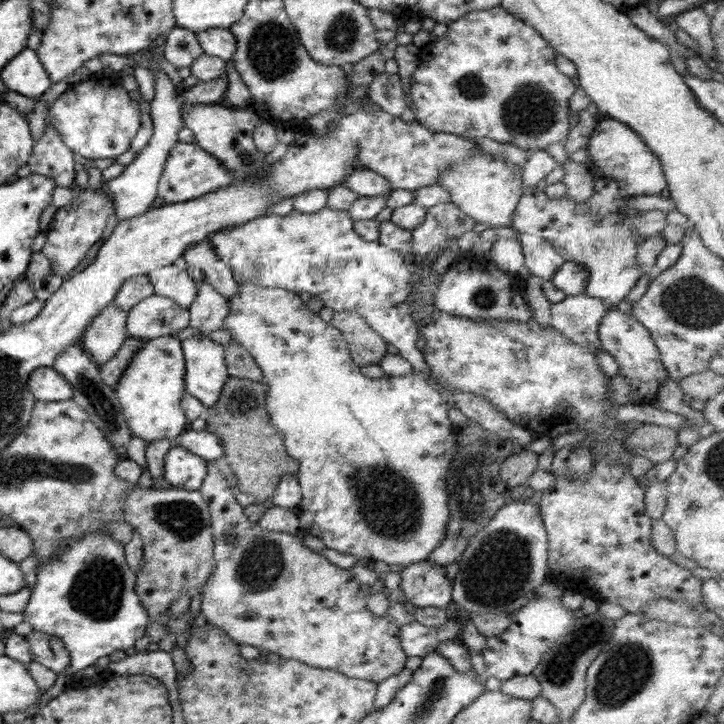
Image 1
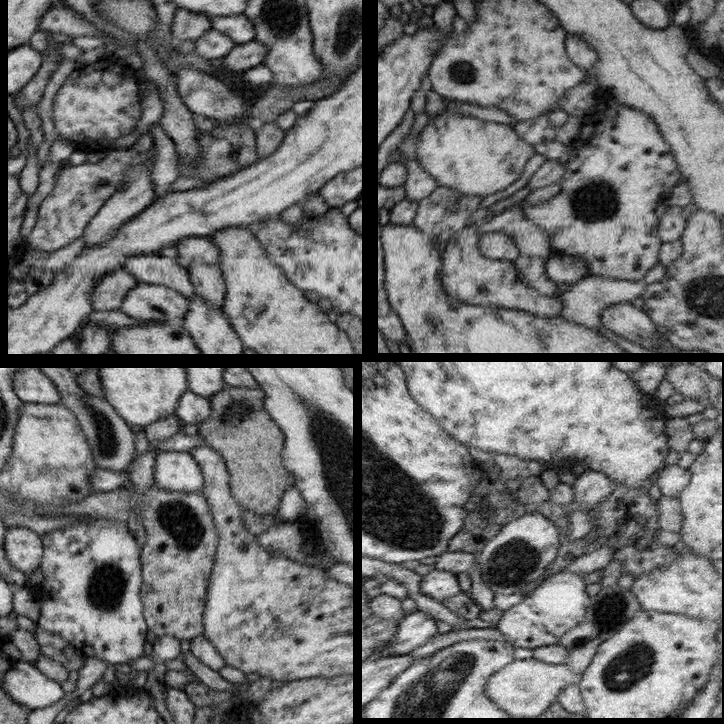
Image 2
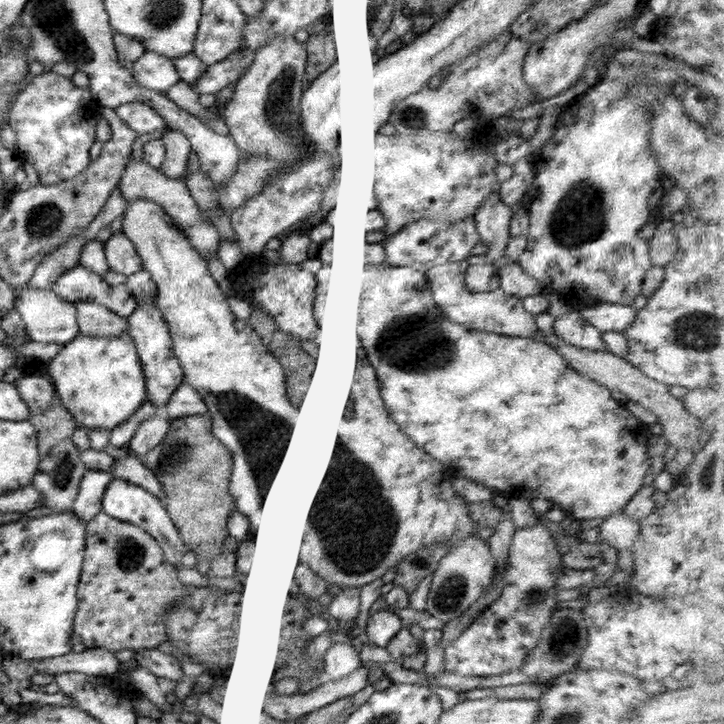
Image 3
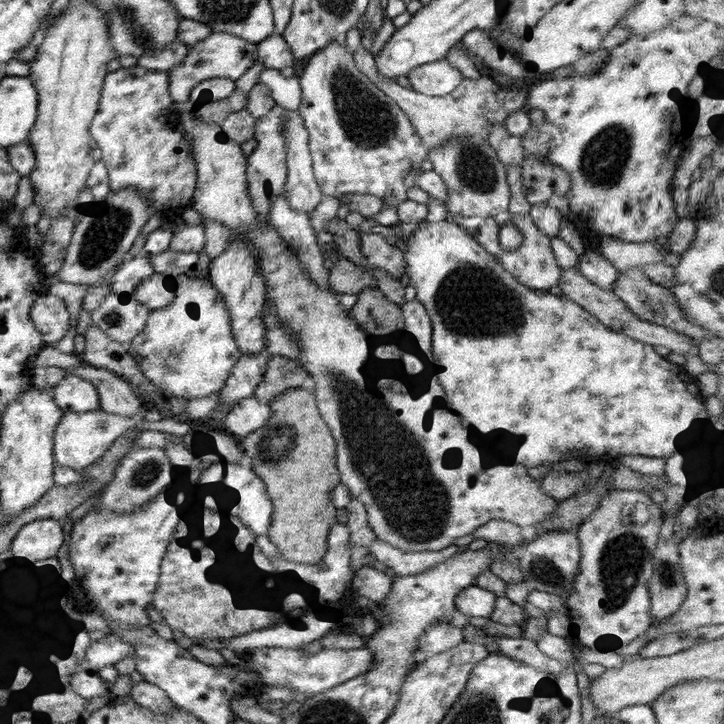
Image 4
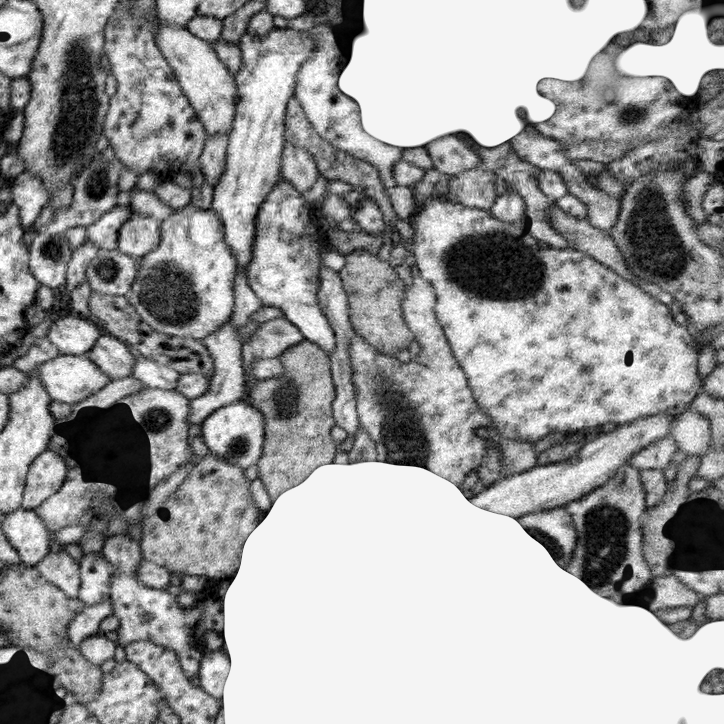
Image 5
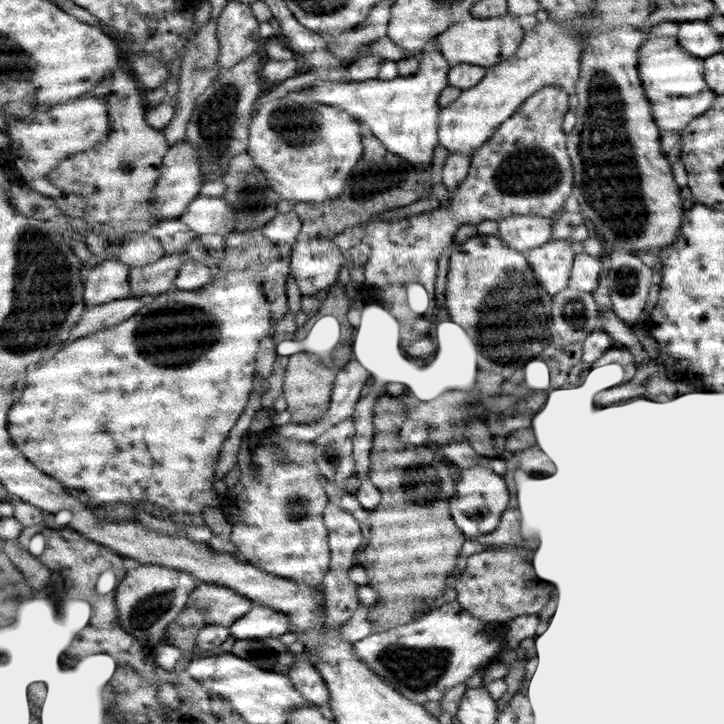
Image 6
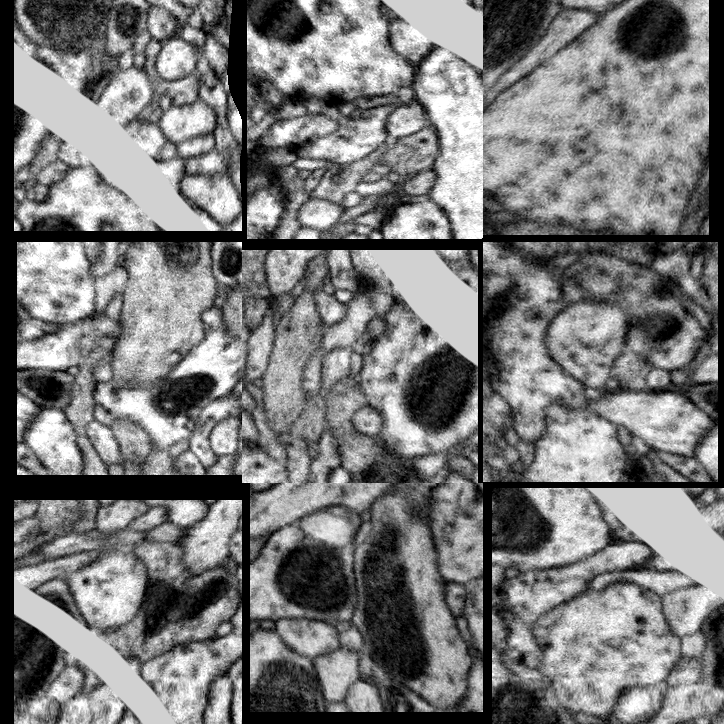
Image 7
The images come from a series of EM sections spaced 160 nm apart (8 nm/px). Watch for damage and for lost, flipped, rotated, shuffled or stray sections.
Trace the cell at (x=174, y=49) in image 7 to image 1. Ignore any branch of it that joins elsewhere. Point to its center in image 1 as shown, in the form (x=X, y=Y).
(x=46, y=385)

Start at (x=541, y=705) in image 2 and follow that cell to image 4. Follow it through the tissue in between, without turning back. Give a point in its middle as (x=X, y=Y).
(x=639, y=683)

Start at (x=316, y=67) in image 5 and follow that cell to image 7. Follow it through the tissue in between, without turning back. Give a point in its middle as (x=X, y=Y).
(x=111, y=588)

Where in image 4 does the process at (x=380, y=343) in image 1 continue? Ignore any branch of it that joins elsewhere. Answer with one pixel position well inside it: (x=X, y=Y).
(x=382, y=322)

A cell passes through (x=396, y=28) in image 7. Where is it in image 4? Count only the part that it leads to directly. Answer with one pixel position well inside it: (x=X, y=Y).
(x=37, y=540)

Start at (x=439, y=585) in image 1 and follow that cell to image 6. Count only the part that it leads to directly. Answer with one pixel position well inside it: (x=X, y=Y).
(x=267, y=623)

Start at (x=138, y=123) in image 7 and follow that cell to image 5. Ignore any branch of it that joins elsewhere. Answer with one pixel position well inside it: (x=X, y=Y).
(x=110, y=357)

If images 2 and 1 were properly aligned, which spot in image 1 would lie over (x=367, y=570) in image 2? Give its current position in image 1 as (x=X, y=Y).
(x=359, y=575)

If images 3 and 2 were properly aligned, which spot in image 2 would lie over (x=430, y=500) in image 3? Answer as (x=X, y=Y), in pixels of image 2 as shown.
(x=475, y=496)

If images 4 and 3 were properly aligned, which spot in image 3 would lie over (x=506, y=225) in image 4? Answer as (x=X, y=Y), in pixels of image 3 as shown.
(x=466, y=272)

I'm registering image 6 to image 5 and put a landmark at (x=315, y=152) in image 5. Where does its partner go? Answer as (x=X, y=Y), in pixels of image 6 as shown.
(x=361, y=205)

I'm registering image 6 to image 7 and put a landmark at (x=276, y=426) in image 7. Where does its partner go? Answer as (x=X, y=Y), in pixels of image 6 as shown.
(x=304, y=448)

